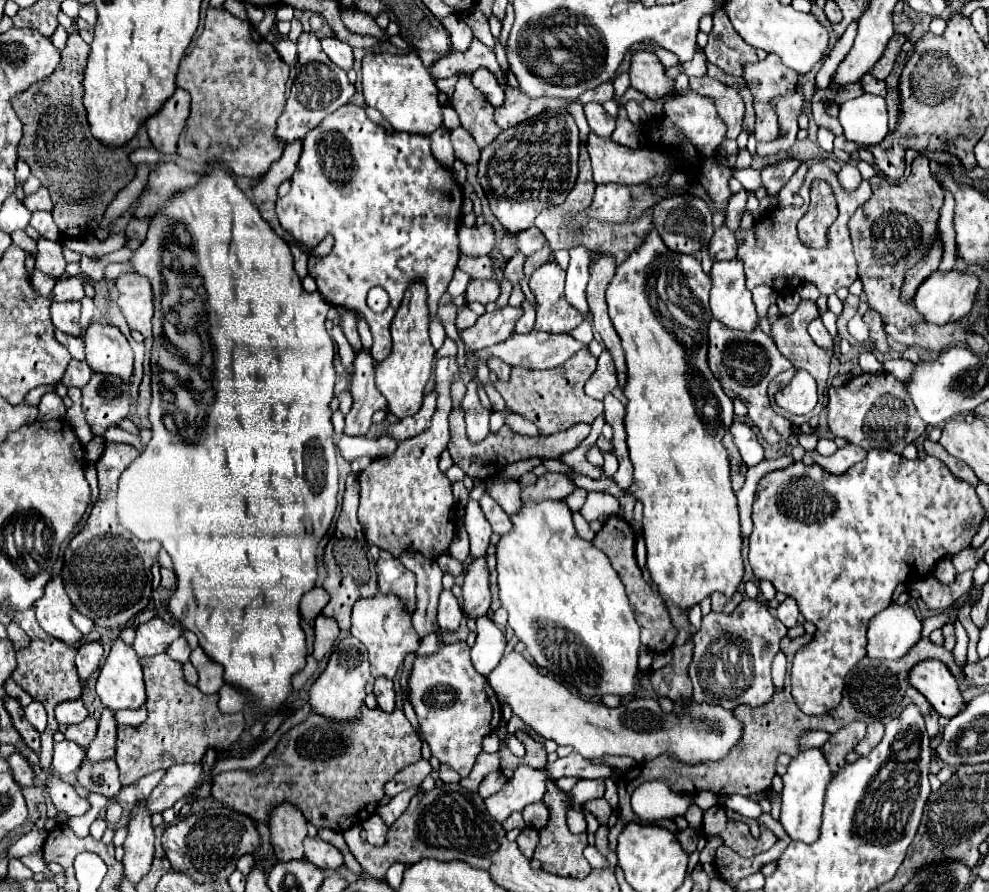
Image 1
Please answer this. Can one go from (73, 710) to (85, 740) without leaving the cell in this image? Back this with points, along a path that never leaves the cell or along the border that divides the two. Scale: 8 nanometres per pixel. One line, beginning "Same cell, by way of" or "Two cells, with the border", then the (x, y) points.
Two cells, with the border (63, 730), (67, 726), (71, 726), (71, 724), (79, 724), (79, 722), (83, 722), (85, 718), (89, 717)

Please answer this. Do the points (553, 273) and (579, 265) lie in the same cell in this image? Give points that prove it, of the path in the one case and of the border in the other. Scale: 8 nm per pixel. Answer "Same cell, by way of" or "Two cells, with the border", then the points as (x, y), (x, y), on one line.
Two cells, with the border (566, 269), (565, 297), (569, 304), (574, 308), (578, 308), (578, 311), (581, 311), (587, 318)

